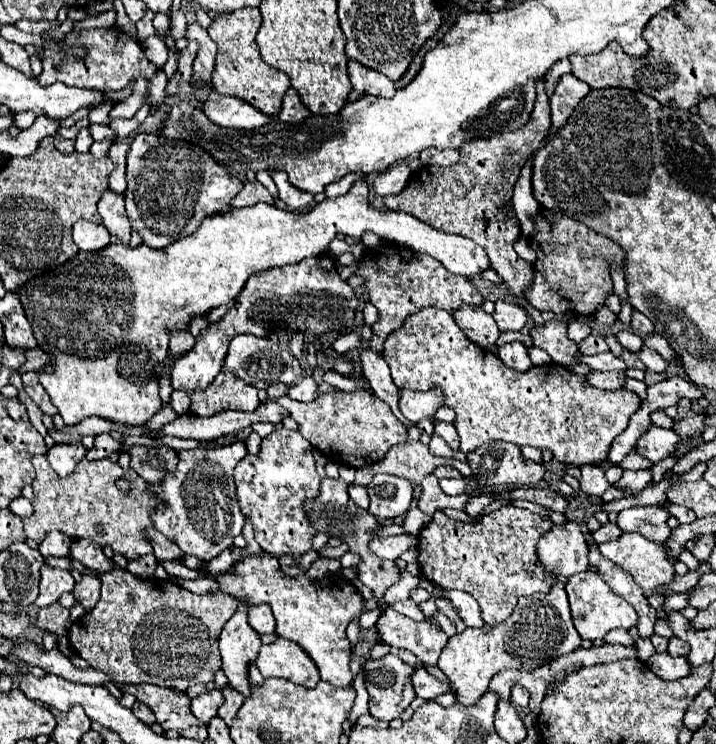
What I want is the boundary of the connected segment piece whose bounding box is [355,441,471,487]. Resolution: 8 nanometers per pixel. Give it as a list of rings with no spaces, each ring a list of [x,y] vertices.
[[[407,441],[403,445],[395,445],[383,461],[367,465],[363,469],[357,469],[357,479],[355,483],[367,487],[377,473],[389,473],[397,475],[403,479],[409,479],[413,485],[419,485],[425,475],[433,473],[435,467],[439,465],[453,465],[457,471],[461,471],[463,477],[471,477],[471,469],[465,461],[457,459],[443,459],[431,455],[429,447],[423,445],[421,441]]]

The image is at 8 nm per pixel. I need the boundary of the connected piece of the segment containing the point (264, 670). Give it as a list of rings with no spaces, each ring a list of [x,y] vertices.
[[[281,637],[271,645],[261,645],[255,665],[265,679],[283,677],[303,687],[315,687],[319,681],[319,671],[309,655],[297,643]]]

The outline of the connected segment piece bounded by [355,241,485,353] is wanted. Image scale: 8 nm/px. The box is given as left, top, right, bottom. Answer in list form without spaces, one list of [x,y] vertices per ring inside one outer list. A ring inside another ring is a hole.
[[[383,241],[375,249],[365,249],[359,267],[355,271],[359,277],[365,279],[365,287],[369,293],[369,303],[373,303],[379,311],[377,323],[371,325],[373,337],[369,341],[371,349],[381,353],[383,343],[389,333],[401,327],[407,315],[423,309],[423,307],[437,307],[437,309],[459,309],[461,305],[483,305],[483,295],[469,283],[467,277],[449,273],[437,259],[427,257],[425,253],[411,251],[411,247],[403,247],[397,243]]]

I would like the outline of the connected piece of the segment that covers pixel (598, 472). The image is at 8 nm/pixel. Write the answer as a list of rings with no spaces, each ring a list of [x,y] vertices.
[[[583,465],[581,467],[581,491],[591,495],[591,497],[599,497],[603,491],[607,491],[611,487],[611,483],[605,479],[605,471],[599,465]]]

